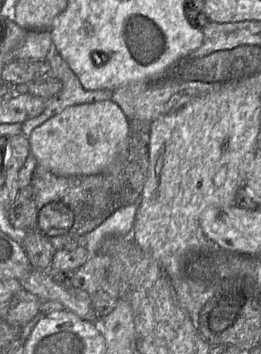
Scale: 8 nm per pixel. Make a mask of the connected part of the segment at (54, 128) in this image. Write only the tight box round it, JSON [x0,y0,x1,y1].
[29,100,130,176]

